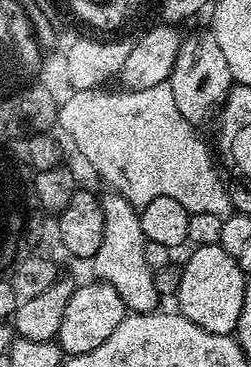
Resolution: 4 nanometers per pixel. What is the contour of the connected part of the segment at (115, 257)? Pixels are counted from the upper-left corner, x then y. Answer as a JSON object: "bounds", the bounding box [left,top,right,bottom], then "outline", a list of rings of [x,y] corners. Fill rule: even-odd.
{"bounds":[89,191,159,312],"outline":[[[112,191],[105,193],[100,196],[104,217],[103,238],[89,263],[89,267],[93,269],[92,276],[114,287],[126,310],[154,312],[158,308],[159,291],[155,283],[155,273],[147,267],[143,258],[146,237],[140,225],[138,210],[126,197]]]}

